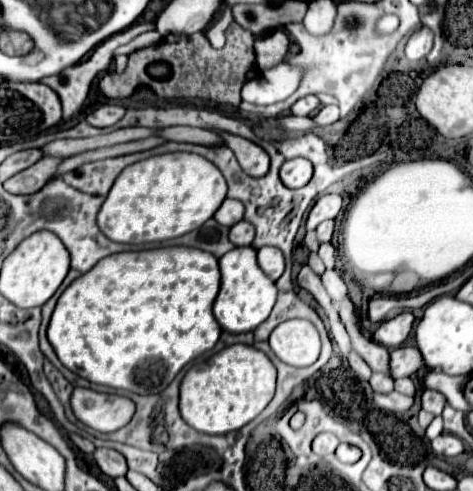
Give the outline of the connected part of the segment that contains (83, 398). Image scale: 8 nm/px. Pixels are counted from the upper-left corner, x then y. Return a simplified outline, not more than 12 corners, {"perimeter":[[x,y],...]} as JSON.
{"perimeter":[[77,387],[71,409],[87,427],[113,433],[135,403]]}

